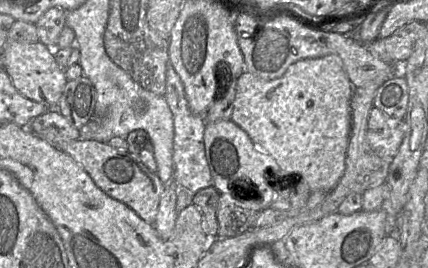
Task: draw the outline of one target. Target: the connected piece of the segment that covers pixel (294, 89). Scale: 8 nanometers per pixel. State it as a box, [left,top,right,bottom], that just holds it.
[231,55,353,192]

